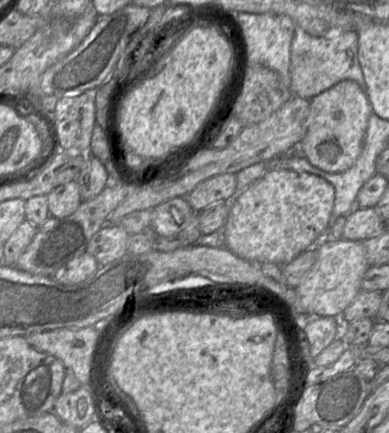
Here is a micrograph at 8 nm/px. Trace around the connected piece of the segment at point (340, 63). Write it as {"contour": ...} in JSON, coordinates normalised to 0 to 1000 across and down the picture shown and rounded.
{"contour":[[[758,58],[746,125],[746,210],[779,229],[802,229],[882,185],[913,187],[938,212],[941,196],[920,139],[920,81],[913,69],[841,74],[833,83],[794,81]]]}

